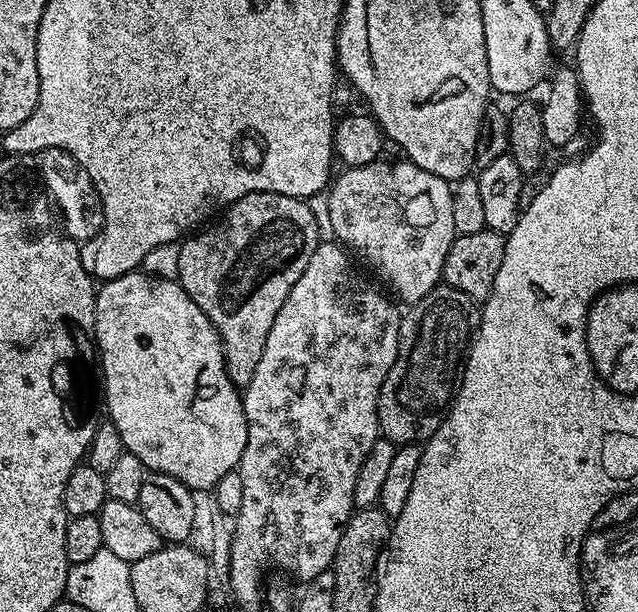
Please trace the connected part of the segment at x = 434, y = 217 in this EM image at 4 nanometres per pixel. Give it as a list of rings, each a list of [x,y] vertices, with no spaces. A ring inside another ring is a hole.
[[[382,162],[346,167],[343,175],[329,184],[328,209],[332,217],[332,235],[355,256],[358,254],[406,305],[413,305],[420,302],[433,287],[439,286],[442,279],[444,257],[448,257],[448,249],[452,249],[456,238],[452,217],[454,192],[447,180],[428,173],[428,169],[420,169],[415,163]]]

